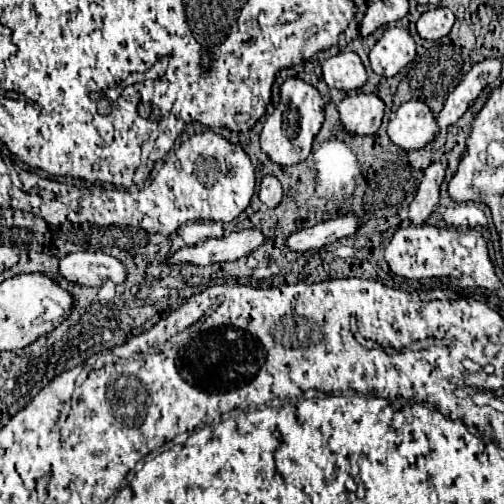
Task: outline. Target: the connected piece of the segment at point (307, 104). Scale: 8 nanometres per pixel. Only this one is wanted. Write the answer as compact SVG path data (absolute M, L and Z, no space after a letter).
M287 78L281 86L281 98L261 132L261 150L279 166L295 166L311 154L313 140L323 126L323 98L311 84L299 78Z

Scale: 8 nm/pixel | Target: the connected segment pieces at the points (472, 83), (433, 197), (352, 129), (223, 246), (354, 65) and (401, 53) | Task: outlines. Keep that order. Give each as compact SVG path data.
M489 58L479 64L475 64L469 74L461 80L461 84L449 94L441 114L437 116L439 128L447 128L455 124L467 108L481 96L483 88L487 88L491 82L495 82L501 74L501 60L499 58Z
M433 162L425 170L425 176L423 176L419 188L417 188L417 196L409 206L409 218L411 218L413 224L427 222L429 214L437 208L439 188L445 180L445 170L447 170L447 166L443 162Z
M353 94L339 104L341 124L353 136L371 136L379 130L385 104L373 94Z
M241 230L233 232L223 238L211 238L205 240L203 244L197 246L185 246L177 250L171 256L171 262L189 262L189 264L213 264L213 262L227 262L227 260L237 260L243 256L249 256L257 248L261 248L267 242L267 236L257 230Z
M339 52L323 62L323 80L329 88L359 90L367 82L367 70L355 52Z
M389 26L383 38L371 48L371 70L379 76L397 76L415 58L415 40L405 28Z

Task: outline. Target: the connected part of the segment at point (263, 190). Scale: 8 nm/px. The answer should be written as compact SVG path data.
M265 176L259 188L259 200L267 208L277 208L281 202L281 184L275 176Z

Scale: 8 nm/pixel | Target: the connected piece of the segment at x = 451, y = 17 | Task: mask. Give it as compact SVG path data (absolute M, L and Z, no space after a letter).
M439 6L435 10L427 10L425 14L421 14L421 18L417 20L417 32L421 38L435 42L449 34L453 22L455 22L455 14L449 8Z

